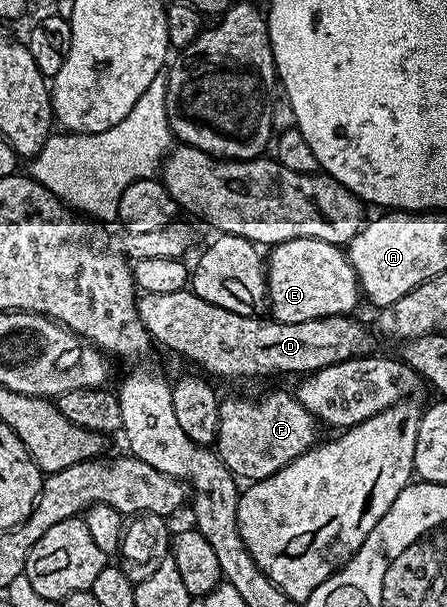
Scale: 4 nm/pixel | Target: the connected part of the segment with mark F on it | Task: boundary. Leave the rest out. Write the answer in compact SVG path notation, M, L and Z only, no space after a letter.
M274 389L263 397L230 397L227 401L225 398L219 407L216 452L235 478L246 483L263 481L314 448L319 440L318 429L320 430L319 422L300 404L297 396L290 394L289 397L282 389Z

